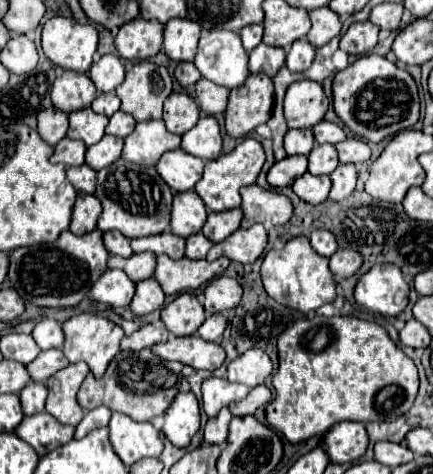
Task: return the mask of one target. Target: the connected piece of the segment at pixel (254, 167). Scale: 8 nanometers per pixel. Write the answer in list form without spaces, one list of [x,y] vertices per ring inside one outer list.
[[[244,138],[230,154],[218,156],[216,160],[206,162],[204,168],[204,176],[202,180],[196,184],[196,192],[198,196],[204,200],[206,208],[212,212],[224,212],[224,210],[232,210],[232,208],[240,208],[242,198],[238,194],[238,190],[242,186],[254,184],[260,170],[264,166],[264,150],[262,144],[256,138]]]

